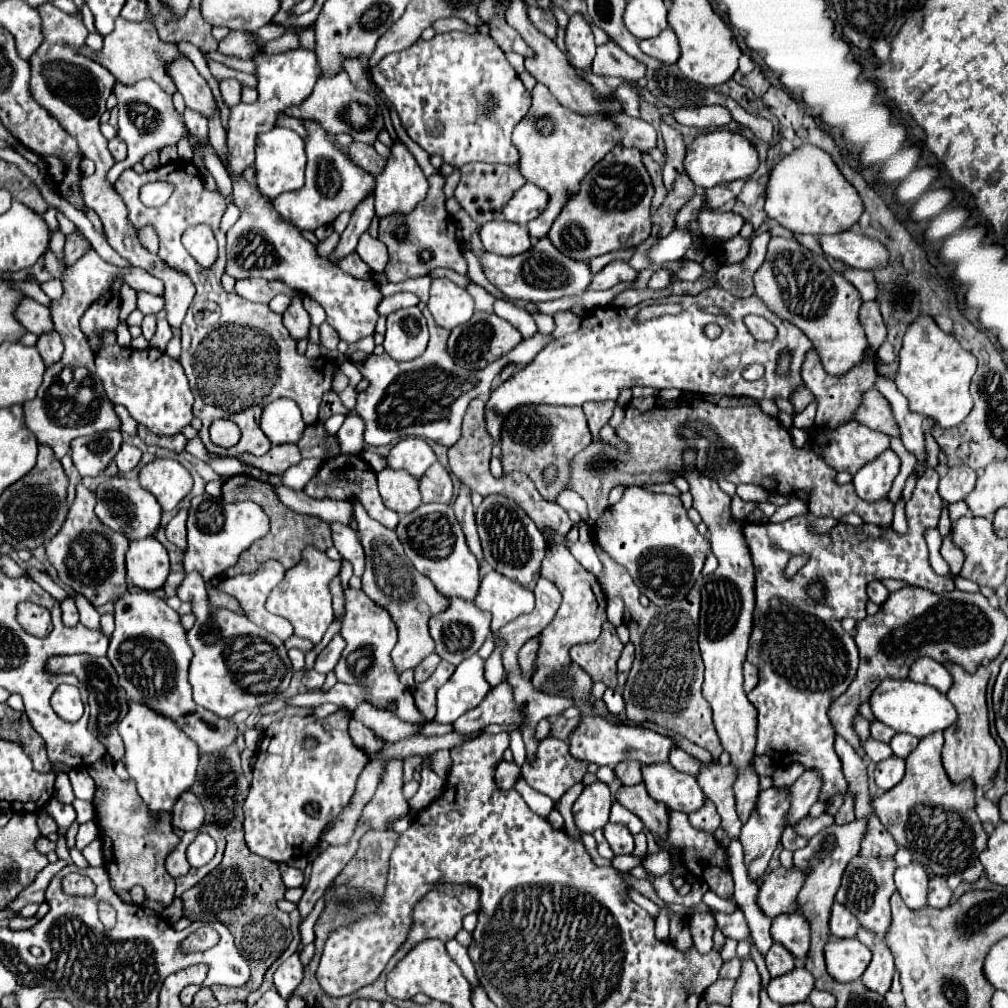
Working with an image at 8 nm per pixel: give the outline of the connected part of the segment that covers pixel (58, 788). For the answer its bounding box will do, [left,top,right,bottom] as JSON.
[55,770,73,804]

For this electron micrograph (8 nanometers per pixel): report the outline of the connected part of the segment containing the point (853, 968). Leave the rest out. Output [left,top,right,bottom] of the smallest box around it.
[825,938,871,982]

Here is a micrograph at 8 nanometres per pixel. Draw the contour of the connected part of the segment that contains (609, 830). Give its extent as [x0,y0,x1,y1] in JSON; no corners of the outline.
[603,824,635,856]

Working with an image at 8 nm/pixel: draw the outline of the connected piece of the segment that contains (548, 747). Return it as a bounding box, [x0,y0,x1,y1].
[522,738,589,801]

